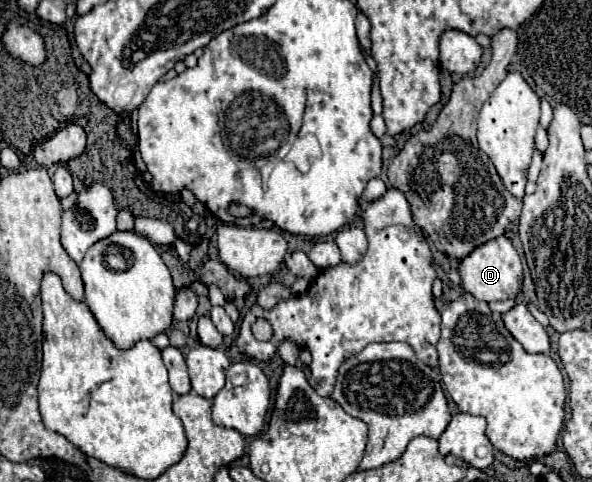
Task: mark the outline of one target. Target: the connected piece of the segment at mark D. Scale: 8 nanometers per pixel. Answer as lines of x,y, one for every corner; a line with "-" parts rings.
505,235
485,241
483,245
475,247
467,257
463,257
459,261
459,275
461,275
461,287
479,301
489,303
489,301
515,299
521,293
521,281
523,281
521,259

